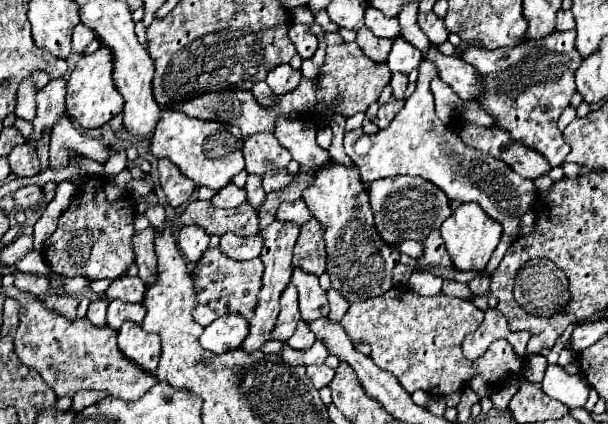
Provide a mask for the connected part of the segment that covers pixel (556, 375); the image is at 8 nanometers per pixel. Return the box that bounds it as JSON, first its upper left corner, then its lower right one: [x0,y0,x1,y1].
[541,366,591,408]

